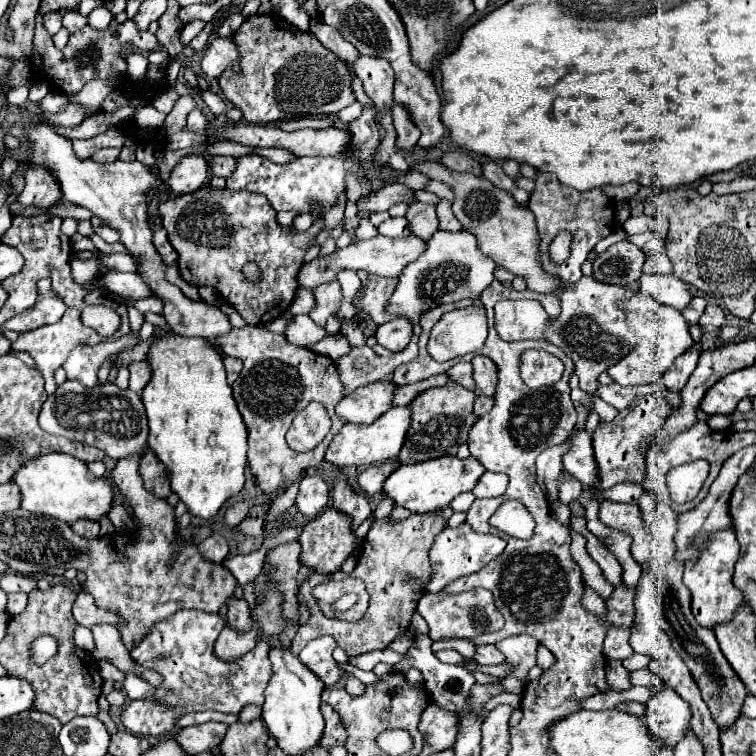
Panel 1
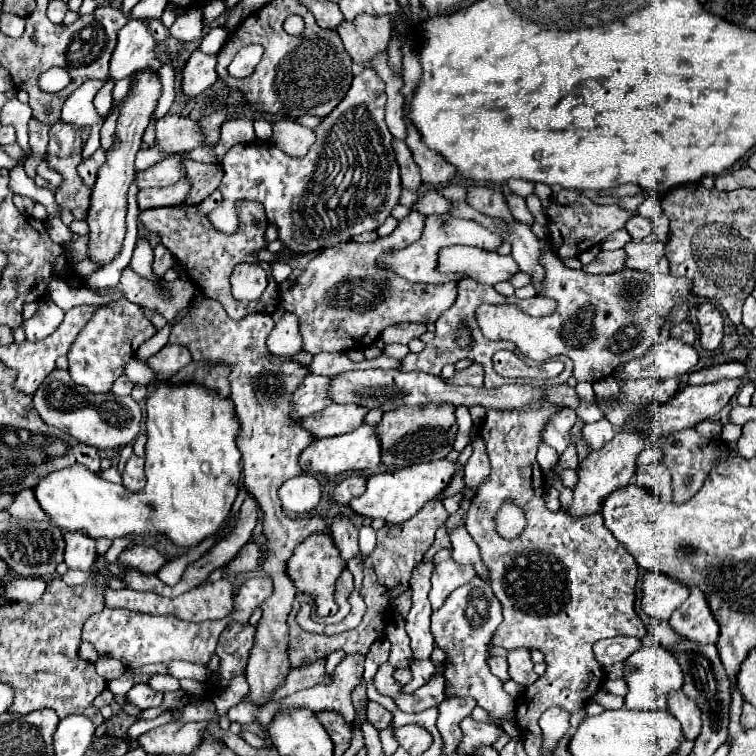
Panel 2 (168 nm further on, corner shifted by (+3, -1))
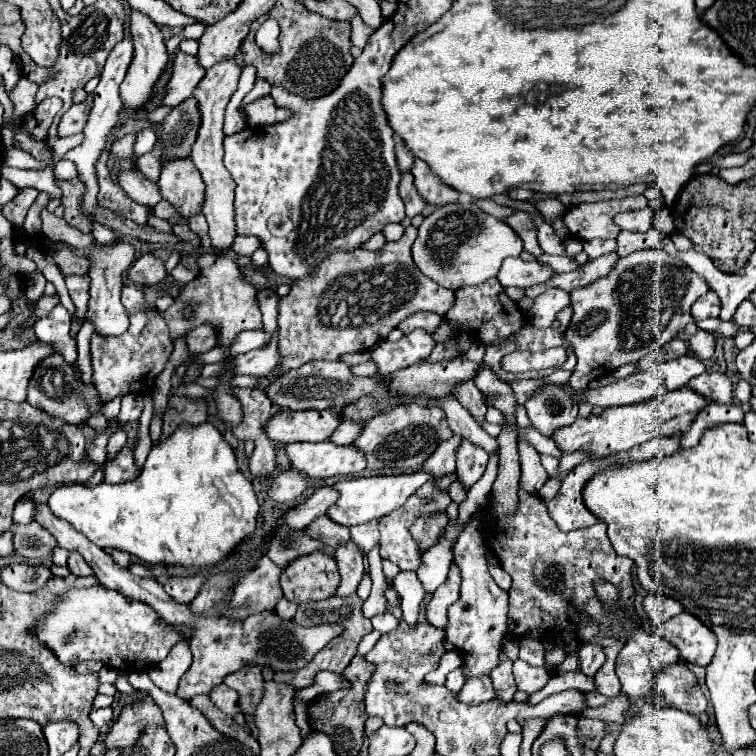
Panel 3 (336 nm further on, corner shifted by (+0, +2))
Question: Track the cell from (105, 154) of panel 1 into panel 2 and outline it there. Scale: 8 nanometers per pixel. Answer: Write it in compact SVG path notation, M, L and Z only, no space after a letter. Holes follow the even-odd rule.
M139 72L135 74L135 88L125 96L121 116L117 122L115 144L107 150L105 162L97 172L97 182L91 188L91 206L87 214L89 232L89 258L97 264L109 264L121 250L125 238L125 212L127 212L127 190L135 178L135 154L141 146L141 136L149 124L153 110L157 108L157 100L161 96L161 82L153 72Z

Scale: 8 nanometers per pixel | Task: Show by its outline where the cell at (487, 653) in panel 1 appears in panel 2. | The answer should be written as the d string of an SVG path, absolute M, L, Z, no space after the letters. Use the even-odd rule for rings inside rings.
M491 656L489 658L489 670L491 674L495 674L499 680L509 680L509 674L507 674L507 660L503 656Z

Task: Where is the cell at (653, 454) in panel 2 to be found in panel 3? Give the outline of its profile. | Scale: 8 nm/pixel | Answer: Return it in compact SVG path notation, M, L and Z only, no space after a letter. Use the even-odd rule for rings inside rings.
M708 405L704 411L698 413L696 421L692 423L690 431L686 431L682 439L682 447L694 447L698 445L702 433L714 425L720 423L742 423L744 421L744 411L736 405Z

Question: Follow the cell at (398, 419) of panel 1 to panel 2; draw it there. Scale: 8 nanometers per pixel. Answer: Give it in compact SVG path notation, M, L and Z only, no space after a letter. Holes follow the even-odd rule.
M363 424L357 430L337 436L337 438L319 438L311 446L307 446L301 456L299 464L305 472L317 474L341 474L347 470L373 470L381 464L381 442L377 442L377 426Z

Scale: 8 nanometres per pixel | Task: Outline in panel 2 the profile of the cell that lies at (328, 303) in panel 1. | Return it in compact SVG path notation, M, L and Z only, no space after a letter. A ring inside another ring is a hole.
M409 212L399 226L383 238L377 238L375 242L369 244L357 244L357 242L343 242L341 246L329 246L321 250L305 268L305 272L297 278L297 286L293 290L287 290L281 294L283 298L283 308L287 312L293 312L299 316L299 332L303 336L303 346L311 354L319 352L345 352L345 350L365 350L371 346L381 330L393 324L401 322L435 322L443 310L447 310L453 300L457 298L457 284L455 282L445 282L445 284L413 284L405 282L403 278L377 268L375 260L377 256L387 250L387 248L405 248L417 238L421 238L425 228L425 216L419 212Z

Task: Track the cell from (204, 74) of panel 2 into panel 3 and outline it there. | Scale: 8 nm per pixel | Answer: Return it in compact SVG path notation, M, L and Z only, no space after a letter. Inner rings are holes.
M176 51L174 63L172 63L172 75L166 85L166 95L160 105L174 107L188 99L194 91L194 87L200 83L204 75L204 69L196 63L192 55L186 55L182 51Z

